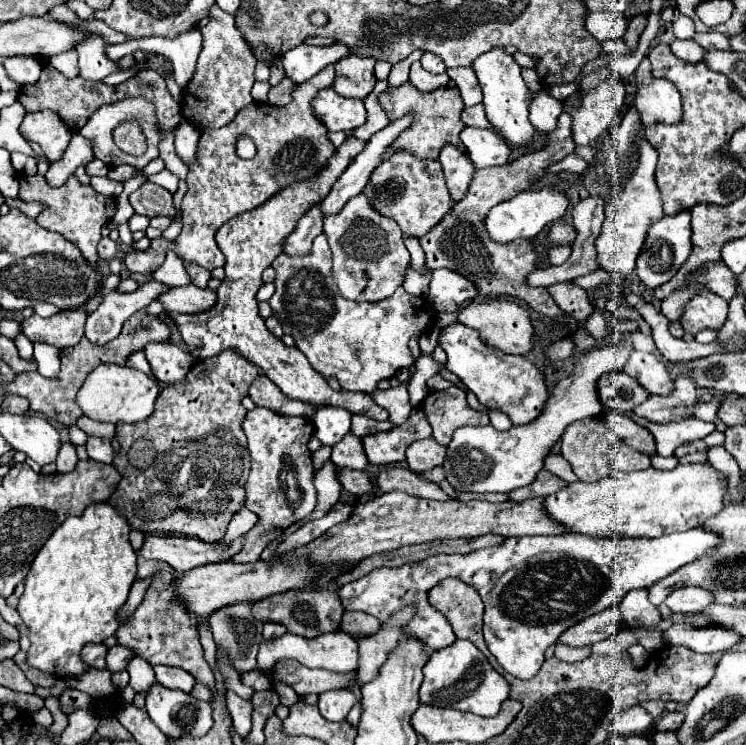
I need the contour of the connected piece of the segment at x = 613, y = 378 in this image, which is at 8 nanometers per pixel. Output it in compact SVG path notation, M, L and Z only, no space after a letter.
M613 371L603 375L597 383L597 389L599 389L601 403L621 413L633 411L637 405L641 405L649 397L649 393L641 387L637 379L629 377L623 371Z

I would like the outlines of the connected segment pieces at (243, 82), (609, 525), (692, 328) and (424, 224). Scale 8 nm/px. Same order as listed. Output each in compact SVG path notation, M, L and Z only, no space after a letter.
M217 5L209 11L209 23L203 27L203 49L197 59L197 73L183 89L183 117L197 129L219 129L233 121L239 109L253 103L251 87L255 83L257 57L247 47L245 39L235 27L233 15Z
M709 461L689 463L689 465L679 463L671 471L663 471L655 467L643 471L631 471L631 473L615 471L597 483L581 483L581 481L569 483L565 489L545 499L545 509L553 519L569 527L573 533L583 533L593 537L661 537L667 533L699 527L709 517L717 515L723 509L725 485L727 485L727 475L713 469Z
M699 293L691 303L687 303L683 317L679 319L685 333L699 333L703 329L719 331L727 319L729 303L715 293Z
M399 151L393 153L387 161L381 161L369 179L371 181L367 181L361 193L369 199L377 213L397 221L403 231L403 237L423 237L453 207L439 161L421 161L413 155Z

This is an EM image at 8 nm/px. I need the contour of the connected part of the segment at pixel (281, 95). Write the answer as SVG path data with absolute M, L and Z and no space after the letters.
M285 77L279 85L275 85L275 87L269 89L269 103L275 105L275 107L289 105L291 99L293 99L291 93L293 93L295 87L297 87L297 83L293 83L289 77Z

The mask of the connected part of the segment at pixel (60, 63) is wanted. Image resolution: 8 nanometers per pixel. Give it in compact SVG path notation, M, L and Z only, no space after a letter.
M71 49L61 55L53 55L53 59L49 59L49 63L61 71L65 77L77 77L79 75L78 55L75 49Z

